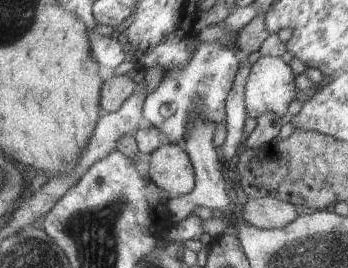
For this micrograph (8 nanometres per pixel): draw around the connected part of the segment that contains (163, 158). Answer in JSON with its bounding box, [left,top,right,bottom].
[150,144,198,198]

